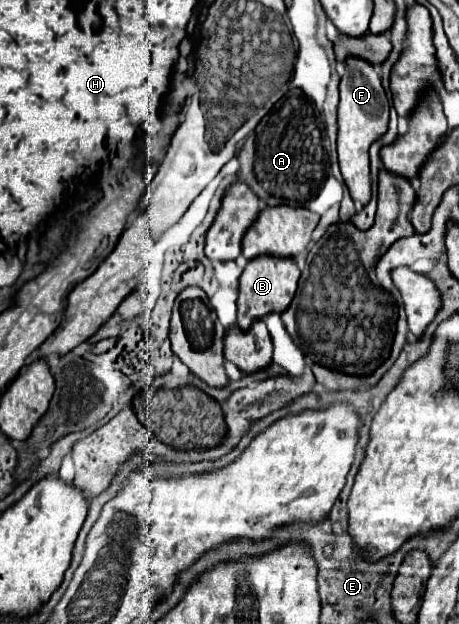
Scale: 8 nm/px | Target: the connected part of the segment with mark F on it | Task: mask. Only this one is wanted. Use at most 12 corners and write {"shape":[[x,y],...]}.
{"shape":[[345,59],[339,167],[351,197],[371,197],[369,145],[387,131],[375,67]]}

